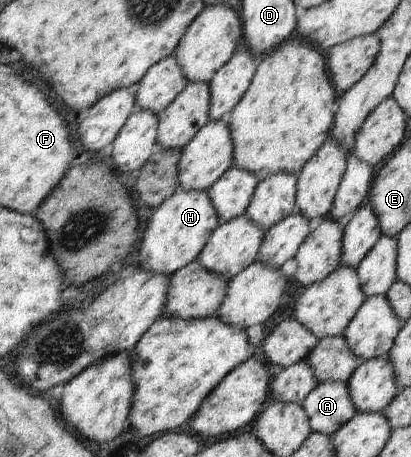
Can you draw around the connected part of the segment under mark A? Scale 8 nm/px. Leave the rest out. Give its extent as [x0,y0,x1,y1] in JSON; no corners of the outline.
[301,381,359,436]

